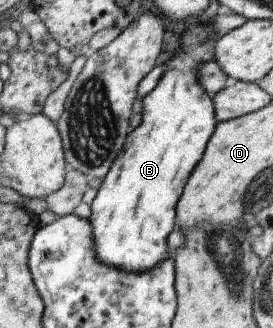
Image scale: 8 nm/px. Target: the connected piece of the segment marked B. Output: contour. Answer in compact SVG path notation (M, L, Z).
M193 17L185 20L185 27L180 33L178 46L164 62L163 73L155 87L141 97L141 120L123 141L120 153L110 164L107 174L102 178L92 202L90 203L89 224L94 238L96 261L114 266L124 271L136 273L149 270L171 255L165 248L165 236L173 230L175 224L175 202L199 162L206 142L215 128L214 106L210 95L198 79L198 68L204 62L213 60L212 46L216 36L206 22L195 22Z

